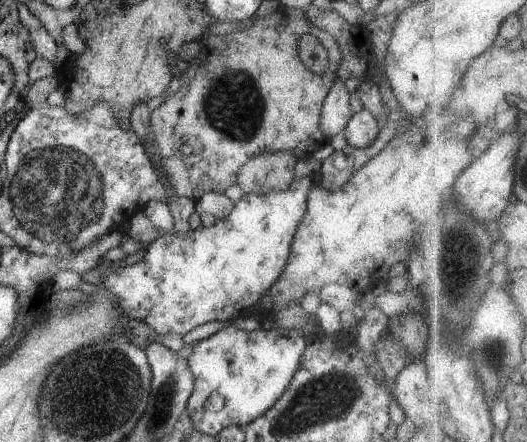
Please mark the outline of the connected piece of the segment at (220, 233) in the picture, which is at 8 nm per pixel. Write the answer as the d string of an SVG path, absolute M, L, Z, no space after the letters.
M294 177L290 187L283 191L271 191L263 195L244 194L234 204L230 215L217 220L214 225L197 226L186 235L166 232L162 237L152 240L141 260L130 260L127 266L119 268L109 268L113 262L103 260L97 266L100 269L107 268L107 277L101 286L116 296L125 321L145 322L159 335L175 332L177 336L185 336L200 324L231 322L240 317L243 310L251 308L283 272L291 252L292 238L305 214L308 192L312 186L309 177Z

